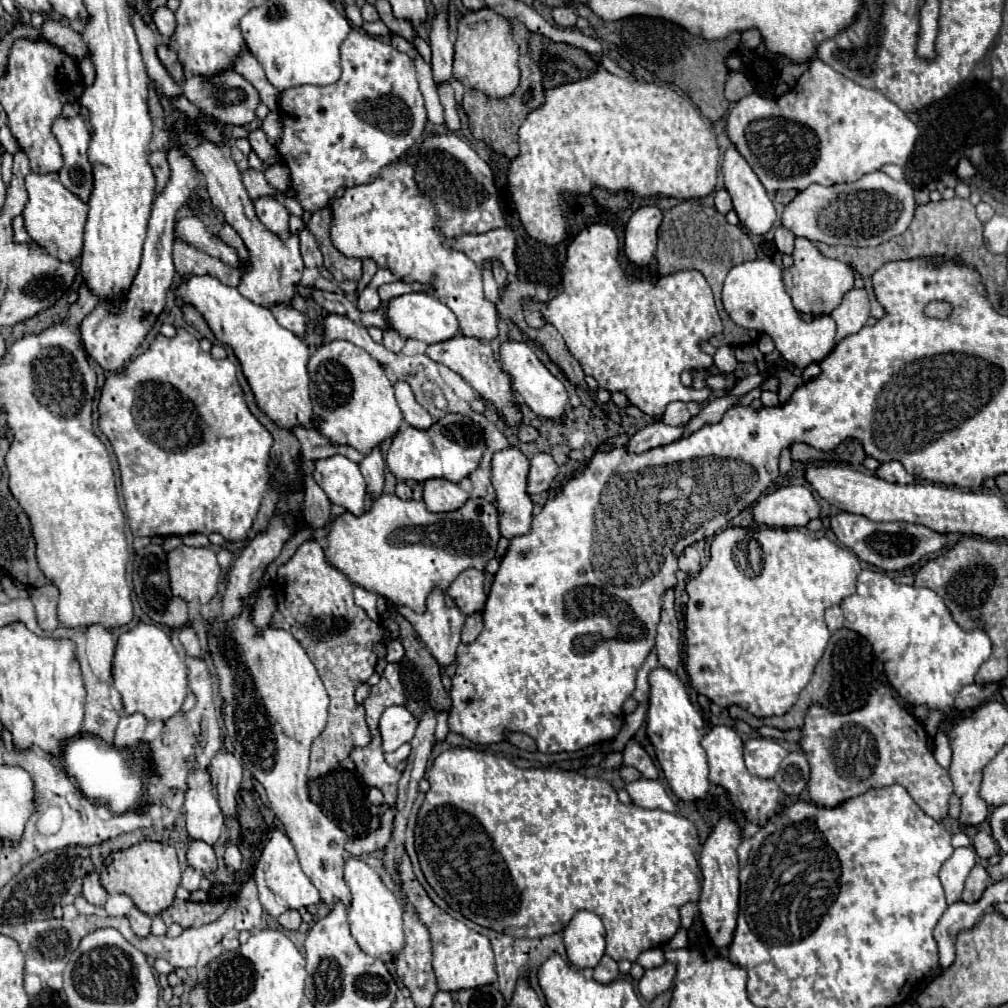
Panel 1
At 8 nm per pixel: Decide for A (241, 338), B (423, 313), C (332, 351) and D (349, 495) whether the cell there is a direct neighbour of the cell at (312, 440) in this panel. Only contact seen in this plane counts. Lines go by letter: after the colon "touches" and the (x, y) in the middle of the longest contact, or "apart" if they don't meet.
A: touches (302, 425)
B: apart
C: touches (337, 444)
D: touches (339, 454)

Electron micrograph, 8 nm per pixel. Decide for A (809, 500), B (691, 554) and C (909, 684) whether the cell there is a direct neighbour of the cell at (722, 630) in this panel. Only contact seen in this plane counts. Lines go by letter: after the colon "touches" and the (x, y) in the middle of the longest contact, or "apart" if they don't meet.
A: touches (780, 527)
B: touches (698, 572)
C: touches (854, 592)

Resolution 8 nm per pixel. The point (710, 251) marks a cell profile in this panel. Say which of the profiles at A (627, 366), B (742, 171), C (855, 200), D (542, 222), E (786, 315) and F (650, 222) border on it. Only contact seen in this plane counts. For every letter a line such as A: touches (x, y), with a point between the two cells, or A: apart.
A: touches (710, 289)
B: touches (745, 229)
C: apart
D: touches (687, 199)
E: touches (723, 303)
F: touches (657, 233)

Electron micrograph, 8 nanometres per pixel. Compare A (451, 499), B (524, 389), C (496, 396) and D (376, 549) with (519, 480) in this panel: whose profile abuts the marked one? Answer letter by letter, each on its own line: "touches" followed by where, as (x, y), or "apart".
A: apart
B: apart
C: apart
D: touches (498, 516)

